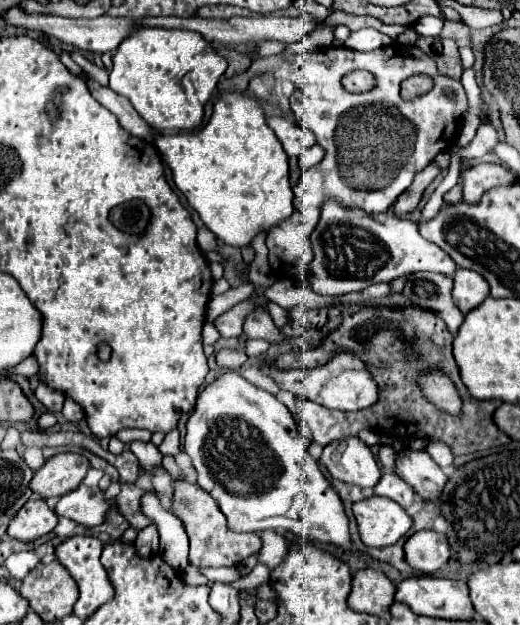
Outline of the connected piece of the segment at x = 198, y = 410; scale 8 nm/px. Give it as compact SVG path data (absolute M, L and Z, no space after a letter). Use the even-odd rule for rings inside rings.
M226 372L198 394L186 428L184 452L192 458L192 466L198 472L198 486L218 502L230 530L270 530L280 534L289 531L309 542L318 540L350 548L348 516L338 494L320 472L318 462L310 456L310 440L298 432L290 410L270 392L250 384L238 372Z

